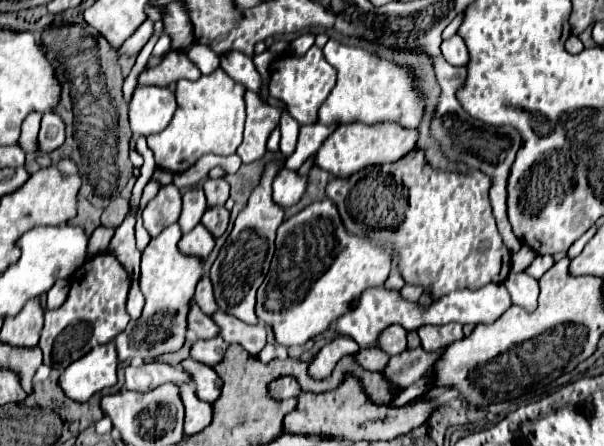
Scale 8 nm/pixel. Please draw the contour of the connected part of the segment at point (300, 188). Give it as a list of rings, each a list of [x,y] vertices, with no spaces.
[[[283,168],[273,182],[273,200],[283,208],[297,204],[307,190],[307,182],[307,176],[299,176],[297,170]]]

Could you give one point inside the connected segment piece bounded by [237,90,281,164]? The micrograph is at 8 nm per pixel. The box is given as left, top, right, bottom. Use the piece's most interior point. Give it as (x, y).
(261, 118)

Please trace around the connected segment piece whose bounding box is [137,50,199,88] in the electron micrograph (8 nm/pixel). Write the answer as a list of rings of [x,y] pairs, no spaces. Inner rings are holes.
[[[171,50],[161,64],[157,66],[149,66],[145,68],[139,78],[137,78],[137,88],[141,86],[171,86],[173,82],[181,80],[181,78],[189,78],[189,80],[197,80],[199,78],[199,68],[195,66],[195,62],[191,62],[189,58],[179,58],[177,50]]]

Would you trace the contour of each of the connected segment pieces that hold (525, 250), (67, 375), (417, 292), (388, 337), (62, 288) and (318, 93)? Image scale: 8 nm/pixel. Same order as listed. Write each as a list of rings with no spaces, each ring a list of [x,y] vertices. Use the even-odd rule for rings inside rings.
[[[523,244],[523,248],[517,254],[513,254],[513,268],[511,268],[511,272],[523,272],[531,264],[533,258],[535,258],[535,252],[529,246]]]
[[[101,344],[69,364],[59,376],[59,388],[75,402],[87,402],[95,392],[117,384],[115,344]]]
[[[403,286],[403,288],[399,290],[399,294],[401,294],[401,298],[403,298],[403,300],[417,302],[417,300],[419,300],[419,296],[423,294],[423,288],[421,288],[421,286]]]
[[[391,325],[379,336],[377,347],[389,356],[400,354],[407,348],[407,331],[400,325]]]
[[[57,280],[51,290],[47,292],[47,308],[56,309],[65,302],[65,296],[69,294],[69,280]]]
[[[311,46],[311,50],[303,56],[297,58],[293,54],[281,56],[273,62],[271,66],[271,82],[269,82],[269,94],[273,98],[279,98],[287,104],[291,116],[299,124],[315,124],[317,122],[317,110],[329,96],[329,92],[335,86],[335,68],[325,60],[323,52],[317,46]]]

